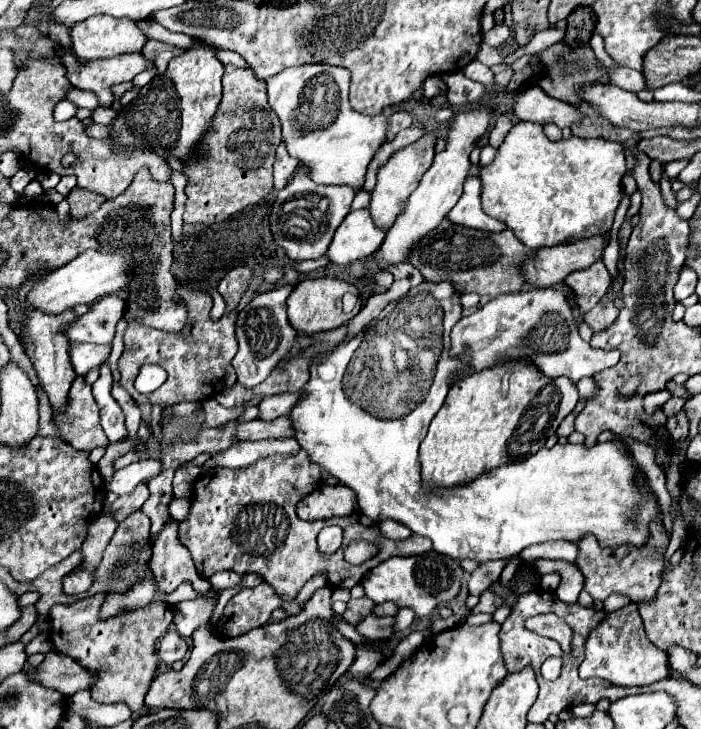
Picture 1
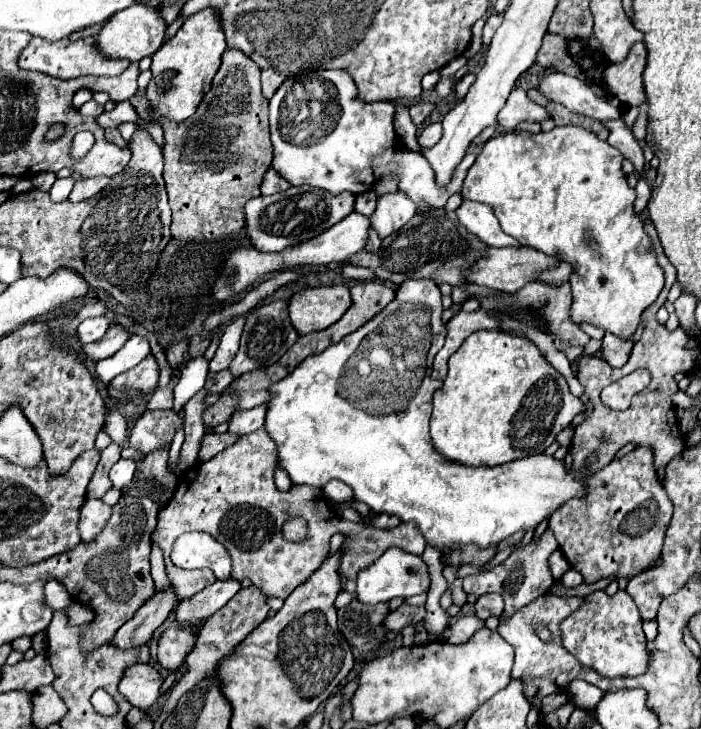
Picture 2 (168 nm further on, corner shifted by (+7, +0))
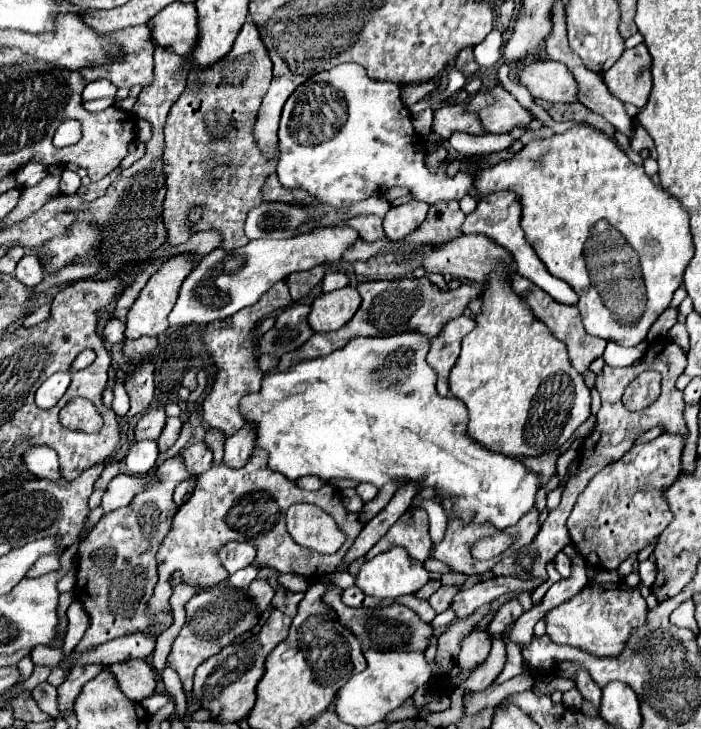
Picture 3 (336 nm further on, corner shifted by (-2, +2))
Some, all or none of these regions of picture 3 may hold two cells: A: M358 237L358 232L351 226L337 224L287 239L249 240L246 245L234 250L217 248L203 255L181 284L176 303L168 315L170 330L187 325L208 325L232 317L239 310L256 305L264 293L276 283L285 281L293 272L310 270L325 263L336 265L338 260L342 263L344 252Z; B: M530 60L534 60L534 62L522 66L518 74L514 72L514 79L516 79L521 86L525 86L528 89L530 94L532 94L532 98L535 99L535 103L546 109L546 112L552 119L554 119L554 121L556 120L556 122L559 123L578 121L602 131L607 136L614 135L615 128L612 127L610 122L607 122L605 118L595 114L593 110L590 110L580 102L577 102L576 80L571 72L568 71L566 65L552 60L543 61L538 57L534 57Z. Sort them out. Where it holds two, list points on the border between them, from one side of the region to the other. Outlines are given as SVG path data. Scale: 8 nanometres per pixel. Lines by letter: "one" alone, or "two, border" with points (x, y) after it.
A: one
B: two, border (535, 99), (539, 98), (552, 102), (576, 102)

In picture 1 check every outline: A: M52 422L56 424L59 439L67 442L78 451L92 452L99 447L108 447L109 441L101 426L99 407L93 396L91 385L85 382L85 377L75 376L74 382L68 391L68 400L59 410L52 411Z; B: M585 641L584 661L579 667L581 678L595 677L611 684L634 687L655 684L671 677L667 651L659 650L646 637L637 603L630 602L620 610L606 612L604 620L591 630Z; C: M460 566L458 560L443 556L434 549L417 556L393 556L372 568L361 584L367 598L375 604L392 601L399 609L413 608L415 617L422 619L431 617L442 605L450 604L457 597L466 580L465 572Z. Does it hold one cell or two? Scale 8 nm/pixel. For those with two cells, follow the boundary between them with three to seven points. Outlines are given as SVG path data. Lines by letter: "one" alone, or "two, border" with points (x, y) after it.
A: one
B: one
C: one

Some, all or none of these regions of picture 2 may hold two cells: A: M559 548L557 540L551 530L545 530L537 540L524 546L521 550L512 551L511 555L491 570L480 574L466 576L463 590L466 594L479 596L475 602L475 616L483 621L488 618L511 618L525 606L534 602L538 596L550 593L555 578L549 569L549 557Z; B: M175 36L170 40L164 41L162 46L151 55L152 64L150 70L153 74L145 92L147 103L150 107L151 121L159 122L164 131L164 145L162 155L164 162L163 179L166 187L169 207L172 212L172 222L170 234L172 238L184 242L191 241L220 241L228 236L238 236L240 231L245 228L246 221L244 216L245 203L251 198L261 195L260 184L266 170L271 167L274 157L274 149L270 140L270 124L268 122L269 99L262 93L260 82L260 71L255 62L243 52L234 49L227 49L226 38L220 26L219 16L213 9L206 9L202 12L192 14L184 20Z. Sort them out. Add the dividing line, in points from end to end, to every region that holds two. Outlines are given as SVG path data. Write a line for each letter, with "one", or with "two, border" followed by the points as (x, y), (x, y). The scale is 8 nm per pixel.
A: two, border (479, 596), (482, 593), (497, 592), (503, 601), (501, 616)
B: two, border (226, 48), (210, 88), (194, 112), (179, 122), (164, 120), (160, 123)

